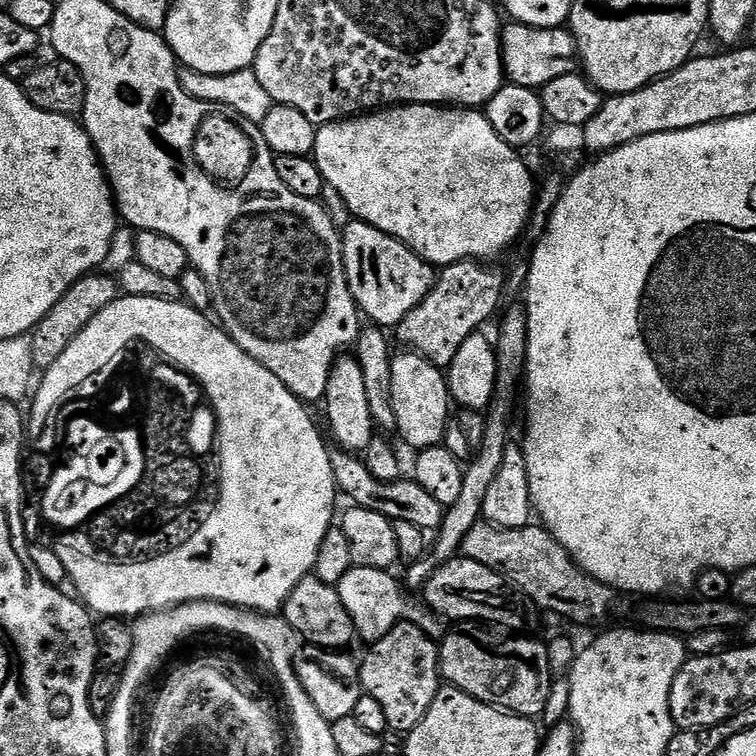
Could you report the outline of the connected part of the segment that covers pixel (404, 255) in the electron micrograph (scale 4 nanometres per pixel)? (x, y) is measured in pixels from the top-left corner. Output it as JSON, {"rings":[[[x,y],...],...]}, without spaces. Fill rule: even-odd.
{"rings":[[[349,222],[342,228],[340,246],[344,255],[344,273],[348,289],[356,300],[357,309],[368,316],[373,325],[395,329],[397,324],[426,298],[434,283],[434,268],[417,256],[400,240],[380,232],[363,222]]]}

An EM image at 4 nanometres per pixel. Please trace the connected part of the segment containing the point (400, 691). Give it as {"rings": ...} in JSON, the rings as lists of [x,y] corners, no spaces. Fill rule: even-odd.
{"rings":[[[397,623],[379,641],[369,647],[364,660],[359,661],[360,687],[367,695],[373,696],[385,711],[388,728],[399,734],[412,731],[430,710],[436,692],[442,687],[438,667],[438,644],[421,629],[410,623]]]}

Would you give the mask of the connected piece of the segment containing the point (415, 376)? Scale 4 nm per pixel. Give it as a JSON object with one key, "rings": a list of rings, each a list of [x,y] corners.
{"rings":[[[400,350],[393,355],[390,378],[392,379],[390,386],[392,409],[398,436],[401,436],[412,450],[443,445],[444,432],[450,423],[448,417],[450,397],[445,373],[420,353]]]}

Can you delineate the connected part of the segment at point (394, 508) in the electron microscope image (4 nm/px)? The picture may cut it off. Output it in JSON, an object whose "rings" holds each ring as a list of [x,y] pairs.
{"rings":[[[334,450],[329,453],[331,470],[334,472],[337,489],[352,500],[357,507],[372,509],[391,521],[400,520],[420,528],[424,532],[439,529],[444,519],[444,506],[435,502],[430,494],[413,480],[401,478],[394,481],[385,481],[374,478],[366,469],[361,459],[355,458],[351,453],[343,450]]]}

